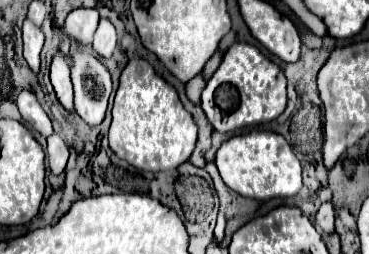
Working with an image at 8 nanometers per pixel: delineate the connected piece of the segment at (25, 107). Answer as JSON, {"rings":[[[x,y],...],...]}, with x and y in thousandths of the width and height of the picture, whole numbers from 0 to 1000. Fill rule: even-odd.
{"rings":[[[62,350],[51,374],[46,374],[46,421],[57,437],[57,461],[68,484],[79,484],[89,508],[100,508],[111,531],[133,539],[144,524],[138,508],[138,469],[127,461],[127,445],[117,437],[111,406],[100,398],[95,366],[79,358],[79,350]]]}

